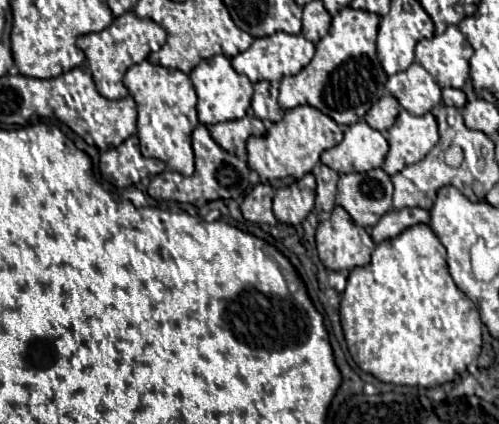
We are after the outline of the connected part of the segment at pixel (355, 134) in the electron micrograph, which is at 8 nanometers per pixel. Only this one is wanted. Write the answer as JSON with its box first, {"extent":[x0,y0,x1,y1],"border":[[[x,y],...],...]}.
{"extent":[321,121,387,173],"border":[[[357,121],[345,127],[341,143],[321,153],[321,163],[337,173],[363,173],[381,167],[387,151],[385,137],[365,121]]]}

